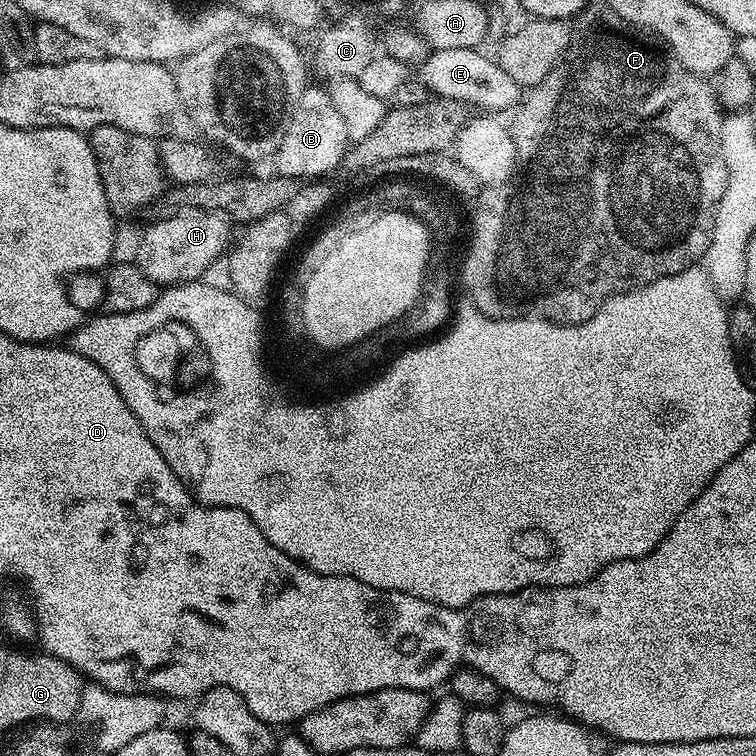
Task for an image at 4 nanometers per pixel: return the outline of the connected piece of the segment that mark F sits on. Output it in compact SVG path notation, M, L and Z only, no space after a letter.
M589 6L575 17L572 41L573 46L567 59L537 88L535 95L528 95L527 107L510 126L512 141L515 145L520 145L519 150L528 161L524 189L519 188L517 192L509 189L505 194L497 192L500 196L516 196L516 216L504 216L504 220L508 220L508 228L512 228L508 237L516 237L516 256L470 256L465 252L462 256L460 280L468 291L467 299L484 316L495 320L535 318L549 320L551 324L581 324L594 318L594 314L598 314L600 307L611 296L645 288L648 284L658 282L658 278L673 276L693 267L697 262L703 261L710 246L718 202L722 202L722 194L726 194L728 171L726 158L722 158L722 122L725 113L720 107L720 99L716 97L711 79L686 70L686 66L678 62L678 58L659 36L628 24L607 6Z

